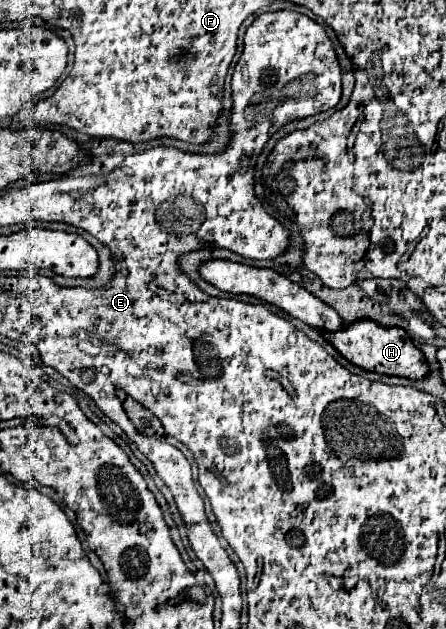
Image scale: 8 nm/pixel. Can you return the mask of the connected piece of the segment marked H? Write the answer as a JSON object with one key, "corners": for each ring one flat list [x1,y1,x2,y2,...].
{"corners":[[363,318,355,320,351,324,345,324,345,330,339,330,337,334,321,332,327,342,331,342,337,352,347,358,351,364,369,370,369,372,379,372,379,374,391,374,391,376,405,376,405,378,423,378,427,376,429,368,425,364,423,354,419,348,411,342,407,332,403,328,389,328,381,326,375,320]]}

